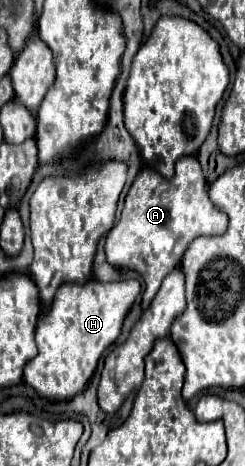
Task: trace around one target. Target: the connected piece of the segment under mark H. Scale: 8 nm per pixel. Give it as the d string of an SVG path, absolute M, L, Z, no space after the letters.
M93 276L85 284L61 284L51 308L39 316L35 342L39 354L25 364L23 380L49 400L71 400L93 376L101 354L115 342L121 324L141 286L137 280L97 282Z

